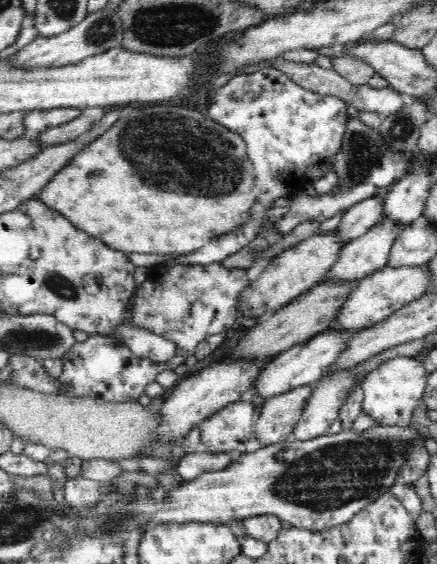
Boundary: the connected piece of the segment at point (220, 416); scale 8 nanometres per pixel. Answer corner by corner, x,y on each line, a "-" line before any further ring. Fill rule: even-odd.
249,398
227,404
220,412
202,422
202,441
209,452
230,455
245,451
245,442
251,438
251,422
255,412

